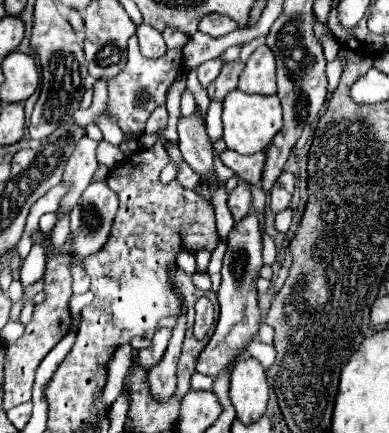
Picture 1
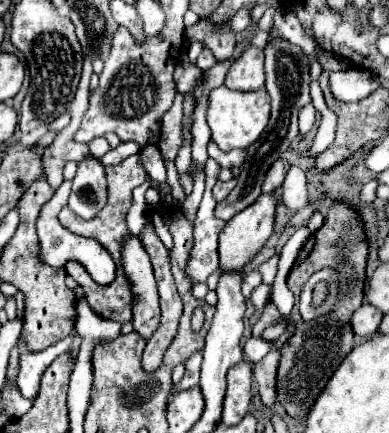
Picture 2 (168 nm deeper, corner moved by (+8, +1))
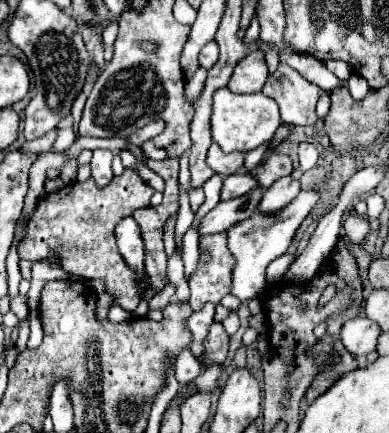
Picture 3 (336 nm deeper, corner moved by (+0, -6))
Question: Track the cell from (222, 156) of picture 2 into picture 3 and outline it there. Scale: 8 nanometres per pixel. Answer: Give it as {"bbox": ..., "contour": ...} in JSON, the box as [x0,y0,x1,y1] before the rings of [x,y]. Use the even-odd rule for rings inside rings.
{"bbox":[206,143,244,177],"contour":[[[212,143],[210,149],[208,149],[206,163],[208,163],[208,167],[214,173],[220,173],[220,175],[226,177],[226,175],[242,171],[242,167],[244,167],[244,153],[240,153],[240,151],[224,153],[224,151],[220,151],[220,147],[216,143]]]}

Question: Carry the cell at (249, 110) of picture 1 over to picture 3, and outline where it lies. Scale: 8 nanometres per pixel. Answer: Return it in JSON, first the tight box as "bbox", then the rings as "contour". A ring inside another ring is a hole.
{"bbox":[212,87,282,151],"contour":[[[222,87],[214,95],[212,105],[212,139],[220,145],[222,151],[250,151],[266,141],[272,139],[276,129],[282,125],[278,103],[264,93],[250,93],[250,95],[236,95],[228,87]]]}

